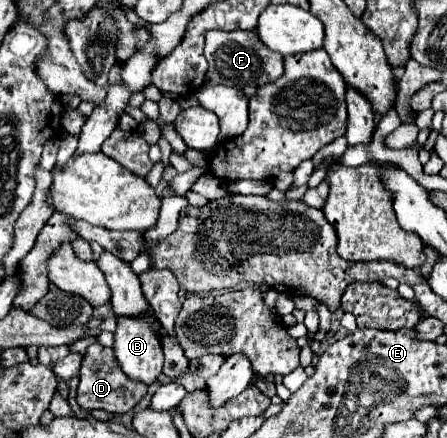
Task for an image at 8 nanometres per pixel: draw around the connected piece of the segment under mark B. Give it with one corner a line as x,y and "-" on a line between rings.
152,309
138,317
118,317
118,327
114,331
114,353
116,353
116,359
122,367
122,371
130,379
138,379
138,381
144,381
146,385
150,385
162,373
164,351
162,351
160,331
162,331
160,321
156,319

